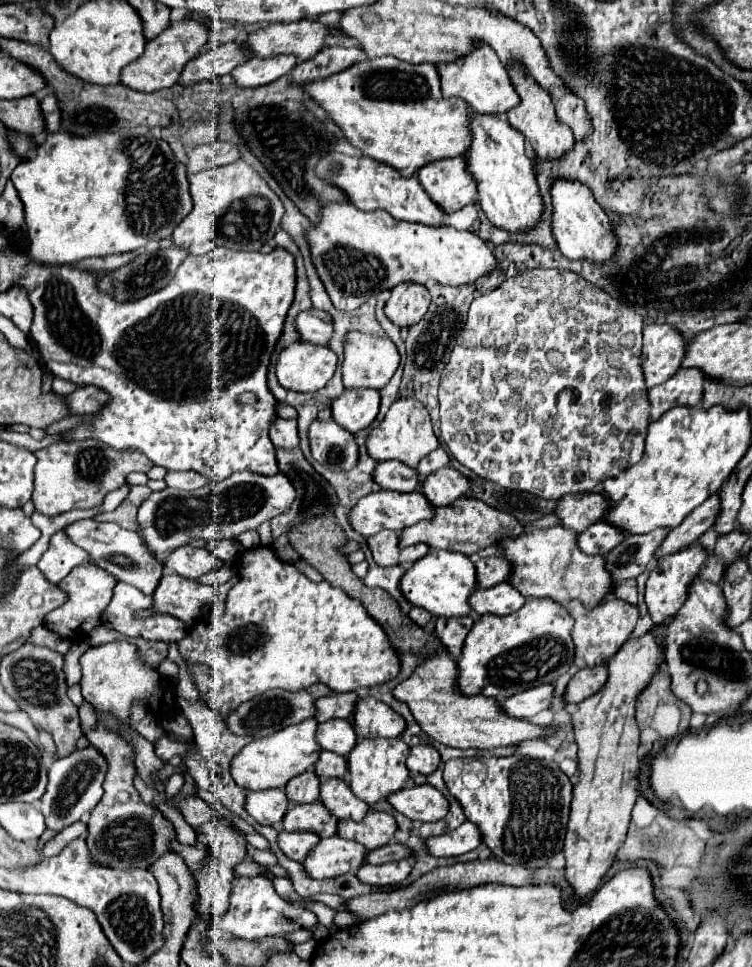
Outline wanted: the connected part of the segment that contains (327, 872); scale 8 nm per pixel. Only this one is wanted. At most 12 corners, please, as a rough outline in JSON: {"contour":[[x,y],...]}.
{"contour":[[332,835],[302,861],[312,879],[358,869],[366,849]]}

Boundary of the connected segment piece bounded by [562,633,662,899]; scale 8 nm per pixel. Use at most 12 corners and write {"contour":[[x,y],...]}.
{"contour":[[652,633],[606,659],[572,713],[580,781],[564,839],[574,899],[614,863],[638,799],[636,699]]}

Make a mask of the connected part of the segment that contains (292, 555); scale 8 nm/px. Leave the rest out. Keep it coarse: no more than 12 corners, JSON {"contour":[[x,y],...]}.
{"contour":[[286,535],[272,543],[276,555],[288,563],[296,563],[300,555],[292,549]]}

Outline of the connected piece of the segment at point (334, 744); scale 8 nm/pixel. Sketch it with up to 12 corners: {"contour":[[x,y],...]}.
{"contour":[[330,719],[316,729],[316,743],[332,753],[348,755],[356,733],[344,719]]}

